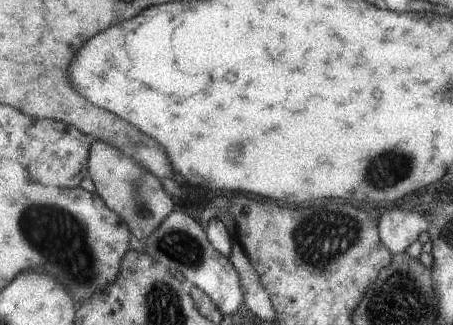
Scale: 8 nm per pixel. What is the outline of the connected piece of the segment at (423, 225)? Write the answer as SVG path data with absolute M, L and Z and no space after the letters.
M393 209L379 220L379 234L392 255L403 253L418 240L419 234L429 230L429 218L421 212Z

